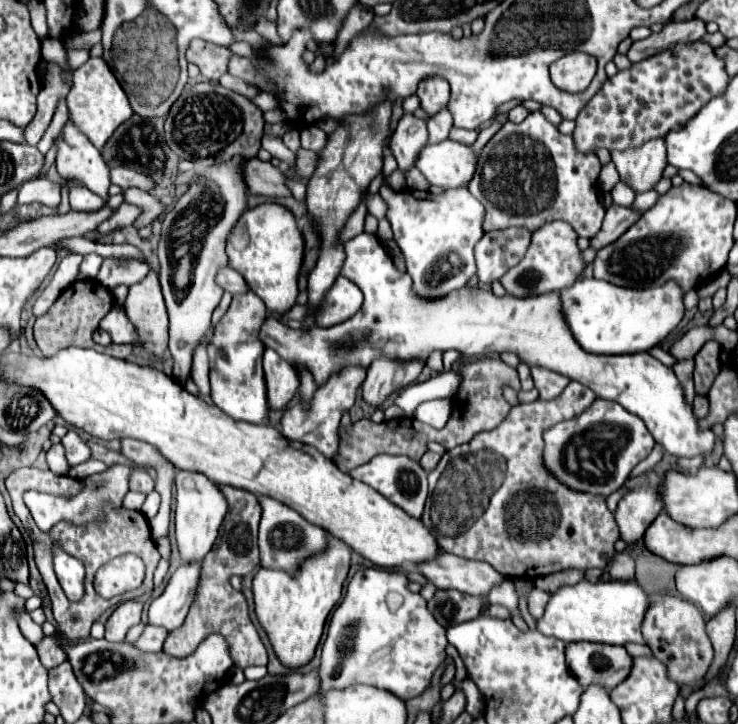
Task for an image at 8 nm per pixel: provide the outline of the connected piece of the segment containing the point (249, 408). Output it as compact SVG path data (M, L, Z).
M253 292L233 296L229 310L221 318L221 322L211 328L211 338L207 340L211 362L211 398L233 420L261 424L269 410L261 368L265 344L259 340L259 332L265 320L265 304Z

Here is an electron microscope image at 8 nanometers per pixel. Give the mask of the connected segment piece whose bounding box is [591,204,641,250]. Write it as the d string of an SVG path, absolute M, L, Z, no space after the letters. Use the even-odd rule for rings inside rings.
M611 204L611 208L605 214L605 222L603 228L599 230L599 234L591 240L591 246L595 250L601 250L603 246L615 242L621 234L625 234L637 220L641 218L641 212L633 210L630 207L617 206Z

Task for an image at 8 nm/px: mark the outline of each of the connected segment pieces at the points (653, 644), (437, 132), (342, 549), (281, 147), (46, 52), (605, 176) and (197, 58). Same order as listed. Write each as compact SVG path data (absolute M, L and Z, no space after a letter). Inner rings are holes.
M669 594L651 598L641 624L641 634L645 636L645 644L651 648L653 656L667 666L667 676L677 686L691 686L693 692L703 686L705 674L713 662L713 646L705 632L703 612L697 604Z
M447 110L439 112L437 116L427 120L427 128L429 128L429 142L431 144L439 144L449 136L449 130L453 126L453 118Z
M329 536L329 546L323 554L307 558L301 564L297 576L283 574L281 570L259 570L253 578L255 616L269 636L277 660L287 668L301 668L315 656L315 648L321 640L325 620L333 606L341 598L343 582L351 564L351 548L341 540Z
M265 136L263 142L261 142L261 146L263 146L265 150L269 150L271 156L275 156L275 158L279 158L281 162L285 162L287 166L295 168L295 154L293 154L293 152L291 152L283 142L281 142L281 138Z
M45 38L41 44L43 44L43 58L47 62L63 62L65 64L65 50L59 42L51 42L51 38Z
M607 164L603 170L601 170L601 176L599 176L599 182L601 182L601 188L605 192L611 192L613 186L619 182L619 174L615 170L613 164Z
M191 40L187 48L187 60L197 64L201 68L201 74L209 80L219 80L223 74L227 74L229 68L231 50L225 46L217 46L207 40Z

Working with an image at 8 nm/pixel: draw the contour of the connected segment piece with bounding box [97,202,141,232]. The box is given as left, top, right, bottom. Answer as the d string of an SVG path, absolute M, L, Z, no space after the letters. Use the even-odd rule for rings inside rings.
M121 204L107 220L103 220L99 226L97 226L97 230L99 232L109 232L109 230L115 230L117 226L131 226L133 224L133 220L135 220L135 216L137 216L137 212L141 212L141 210L137 210L135 206L129 206L129 204Z

